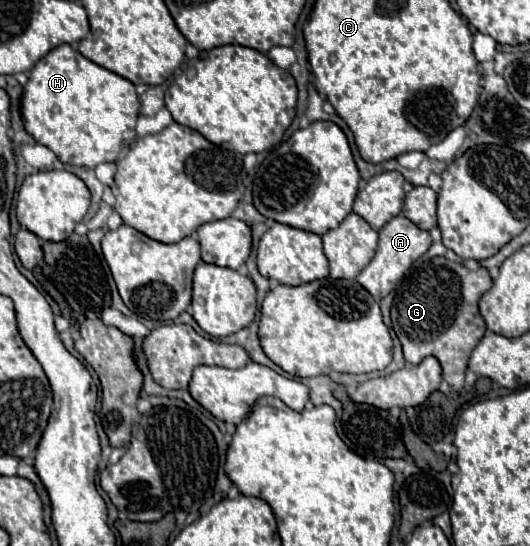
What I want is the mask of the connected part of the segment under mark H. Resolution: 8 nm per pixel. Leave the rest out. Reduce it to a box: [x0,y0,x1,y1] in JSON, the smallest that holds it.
[22,45,140,169]

